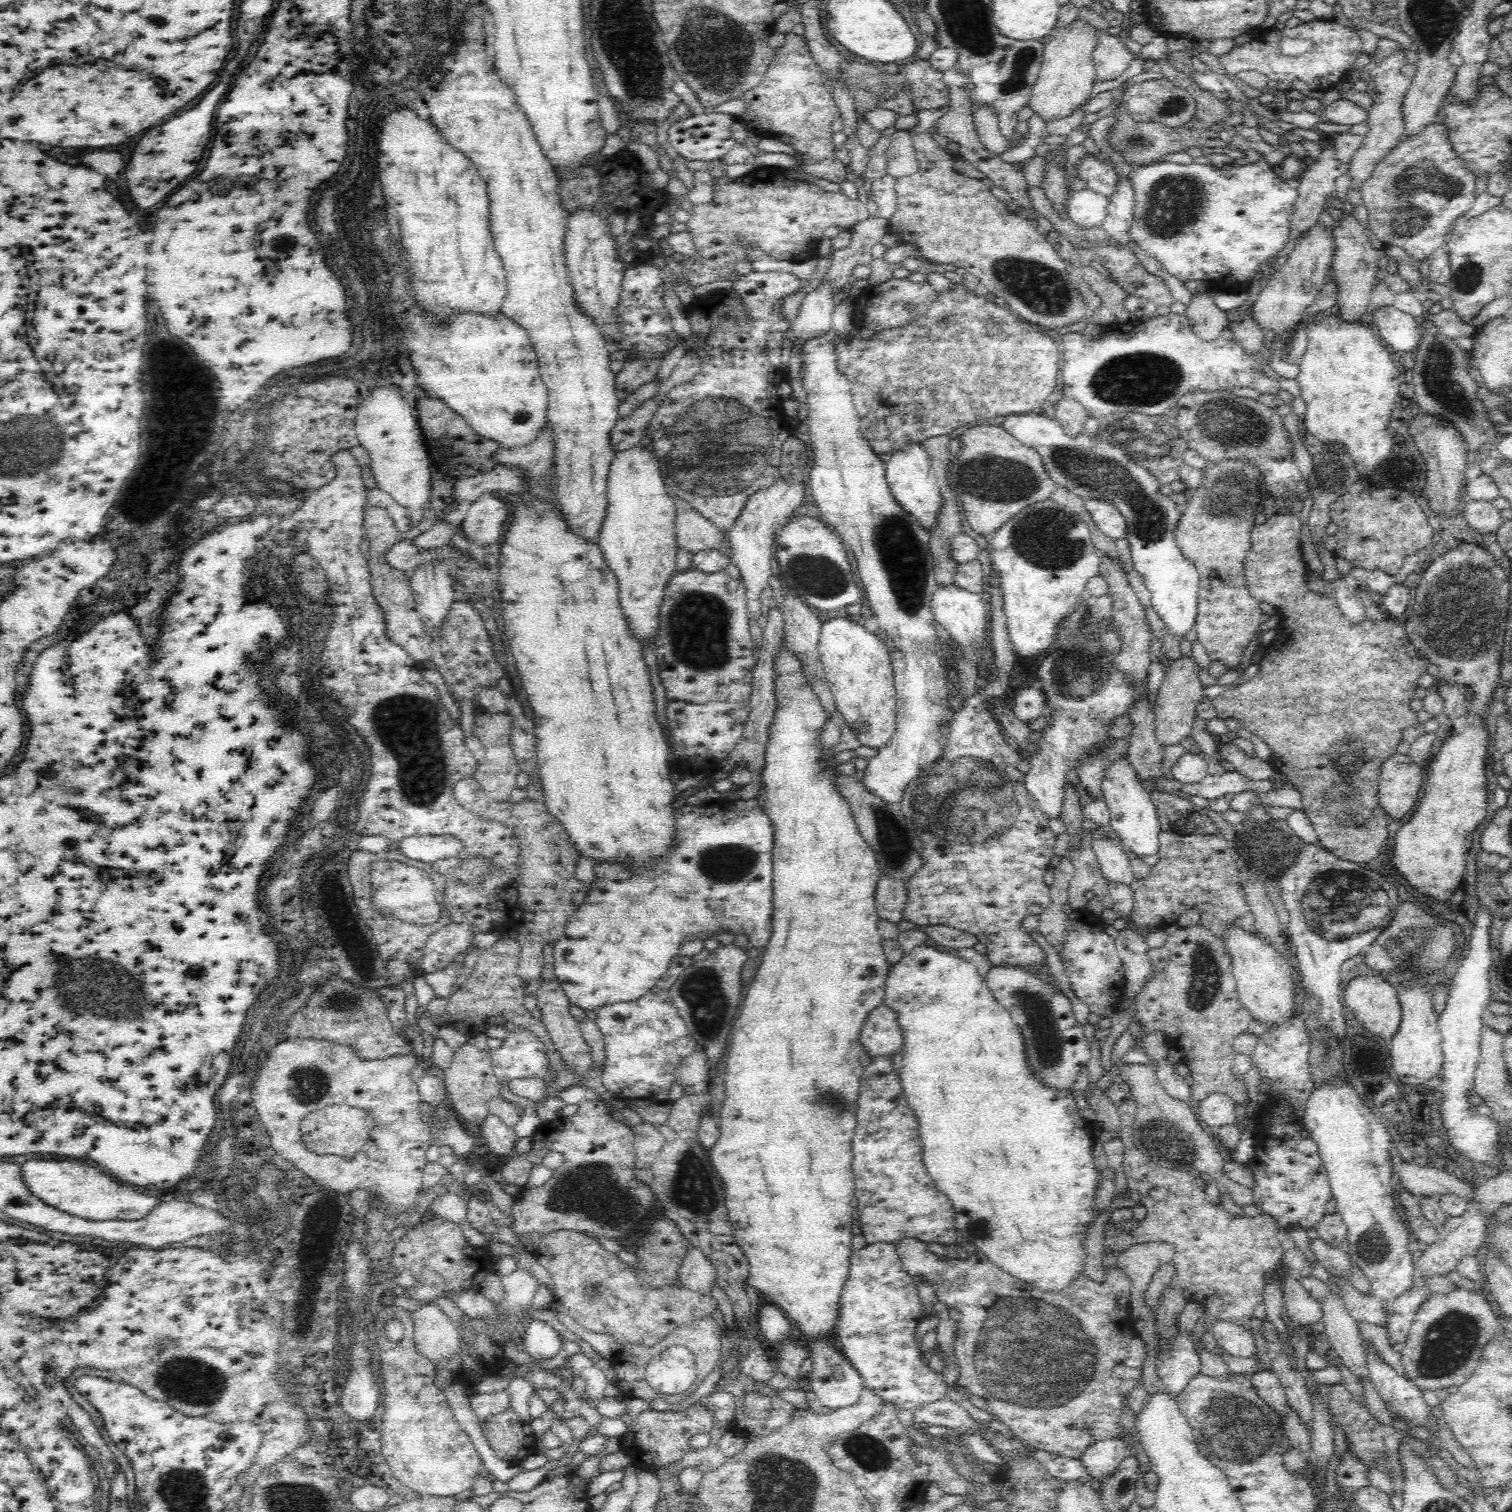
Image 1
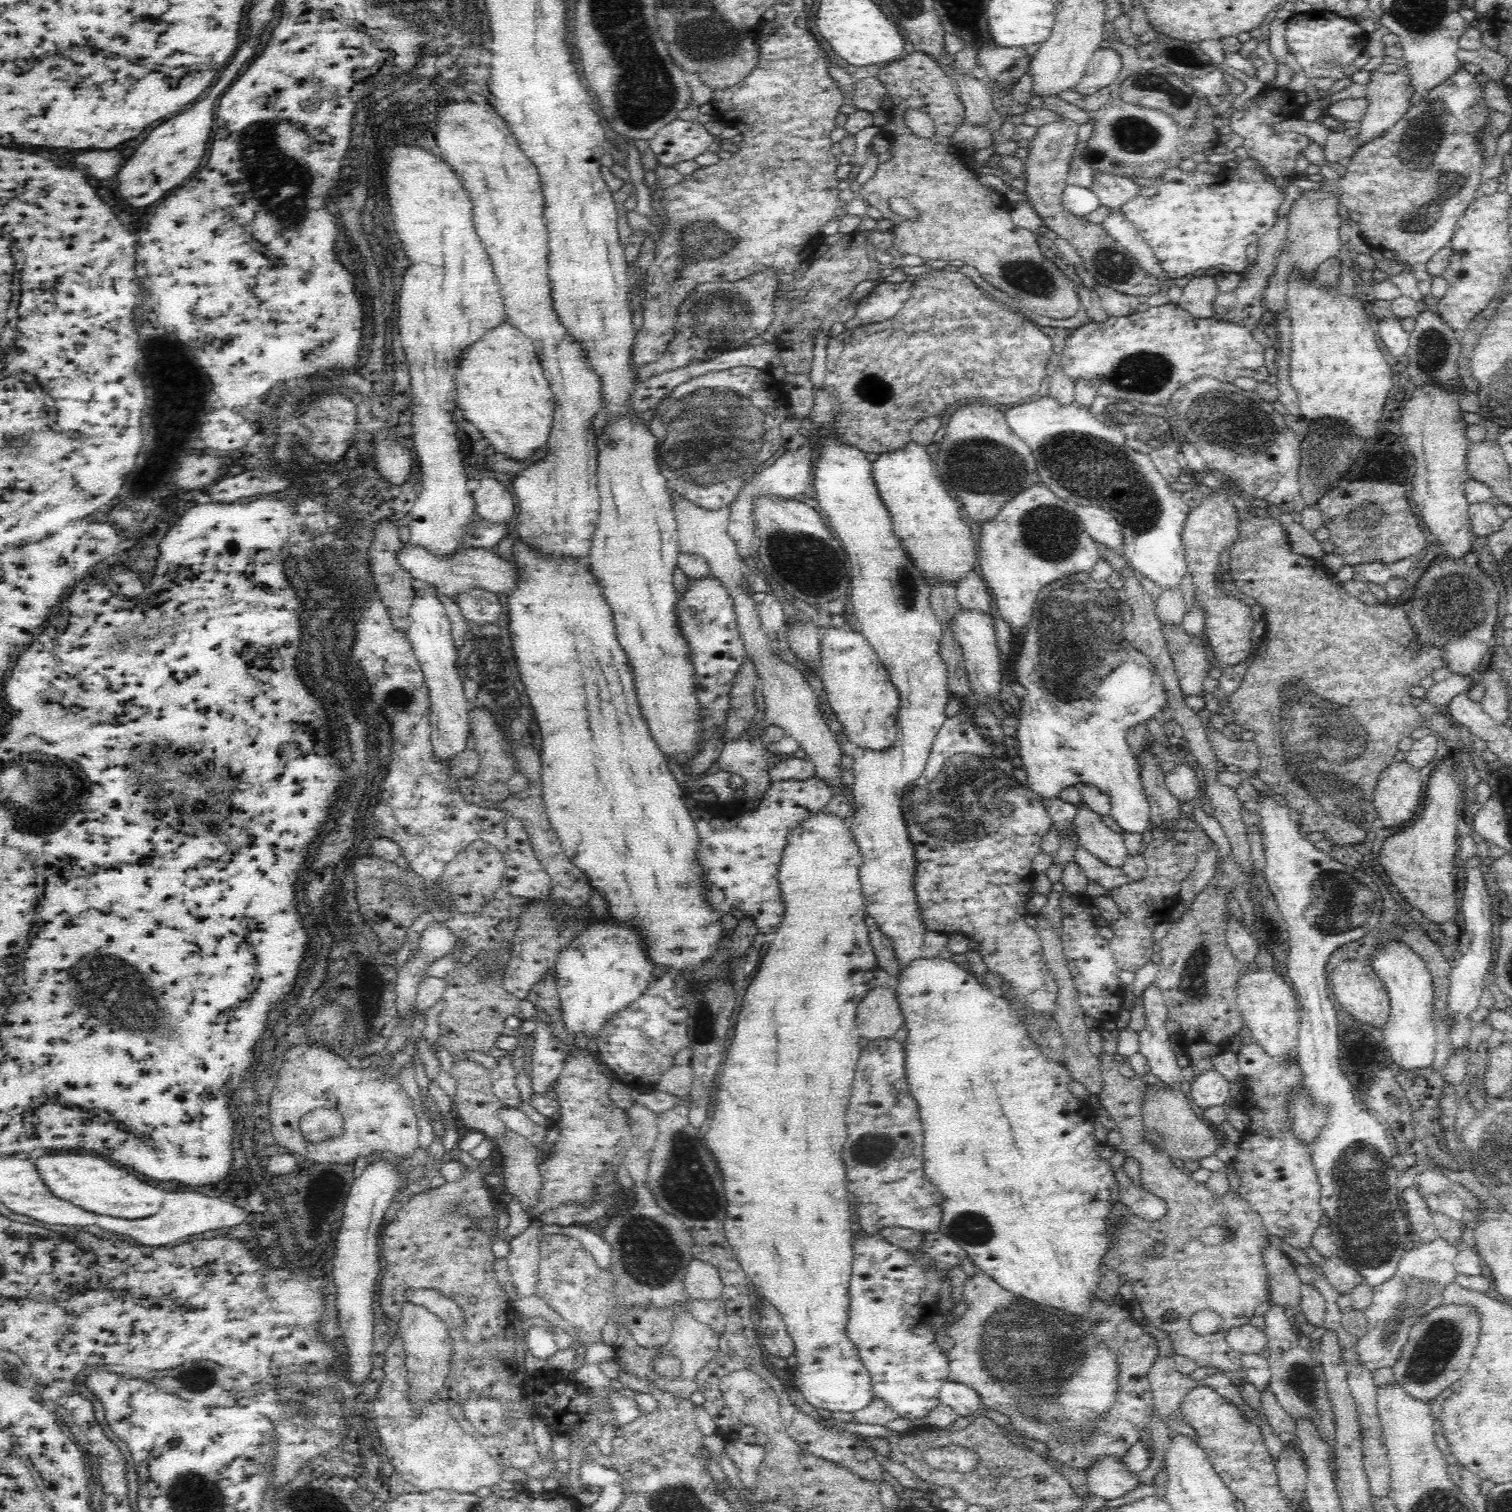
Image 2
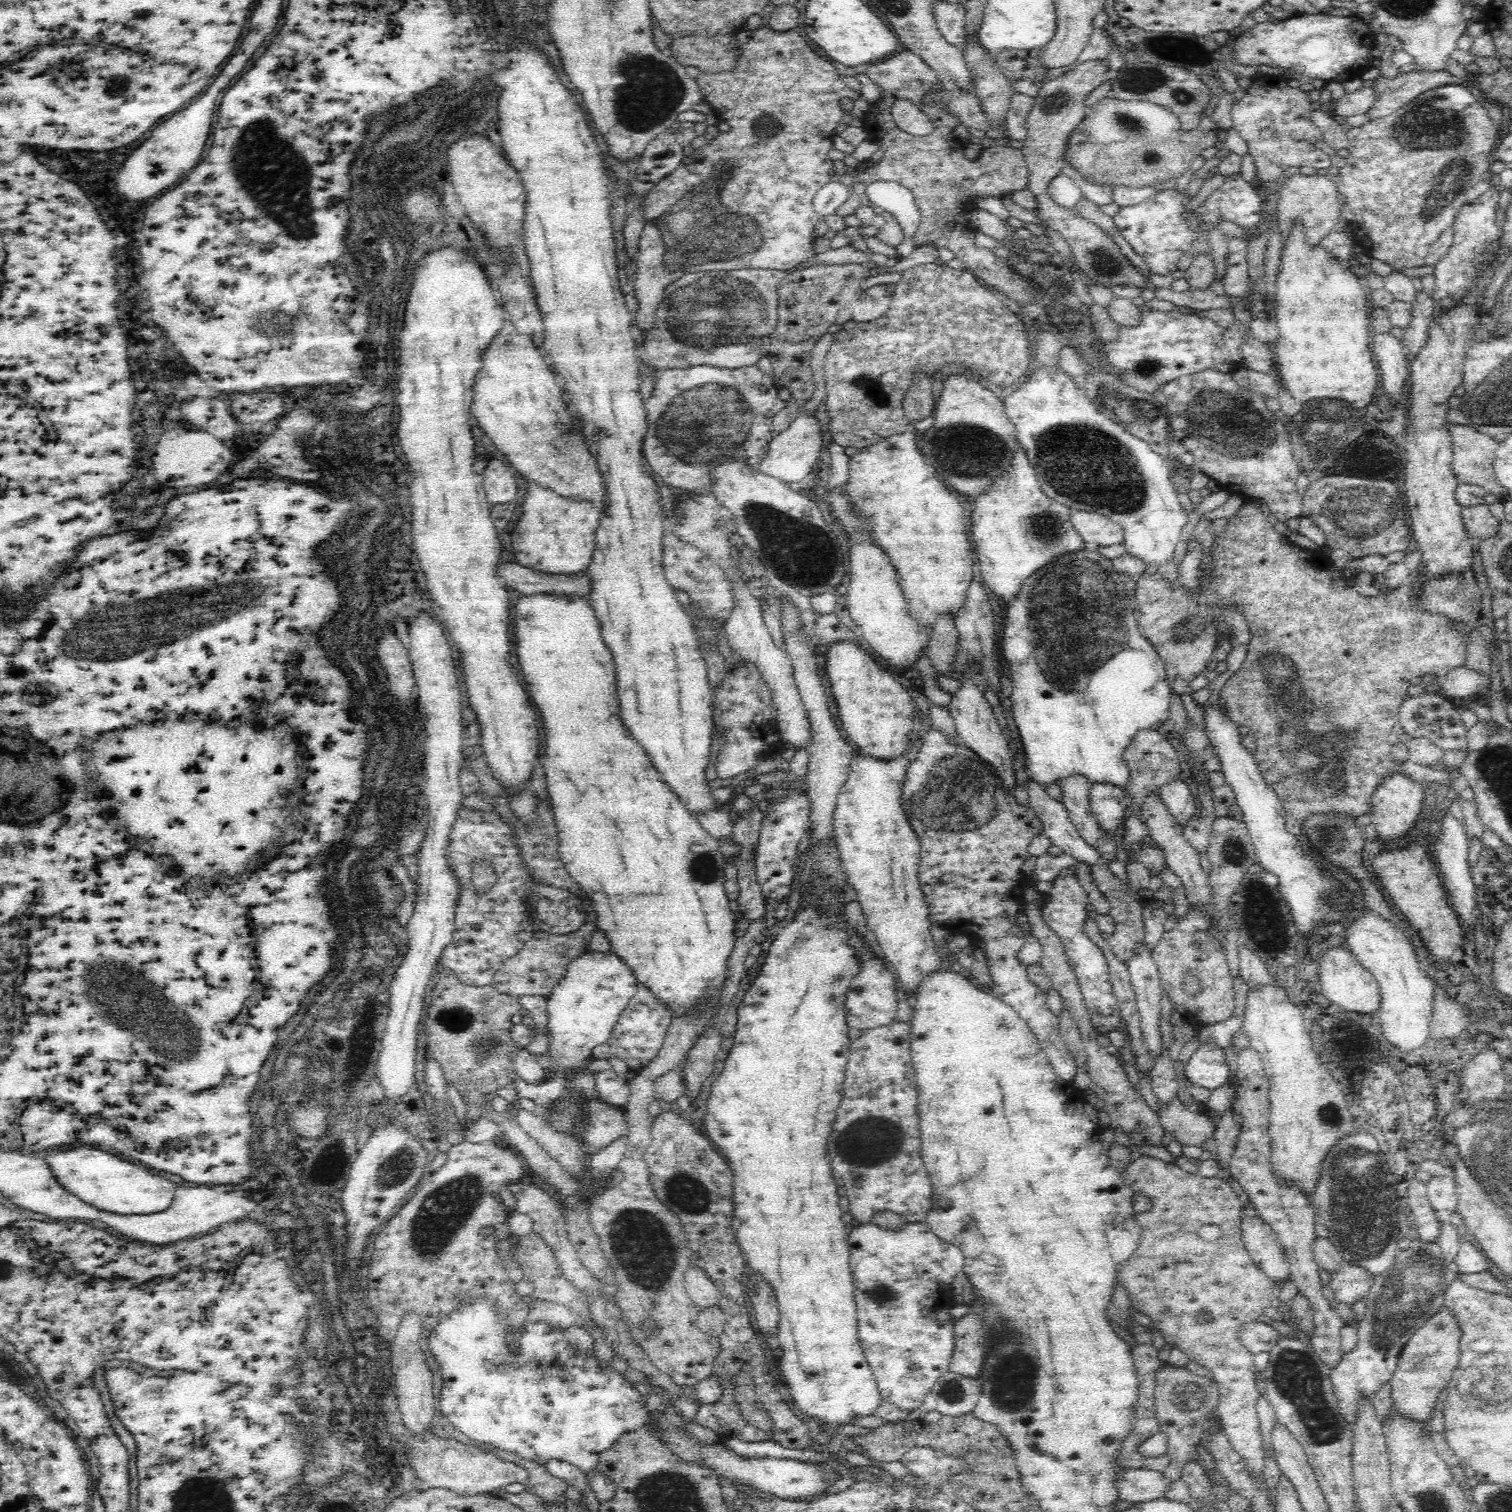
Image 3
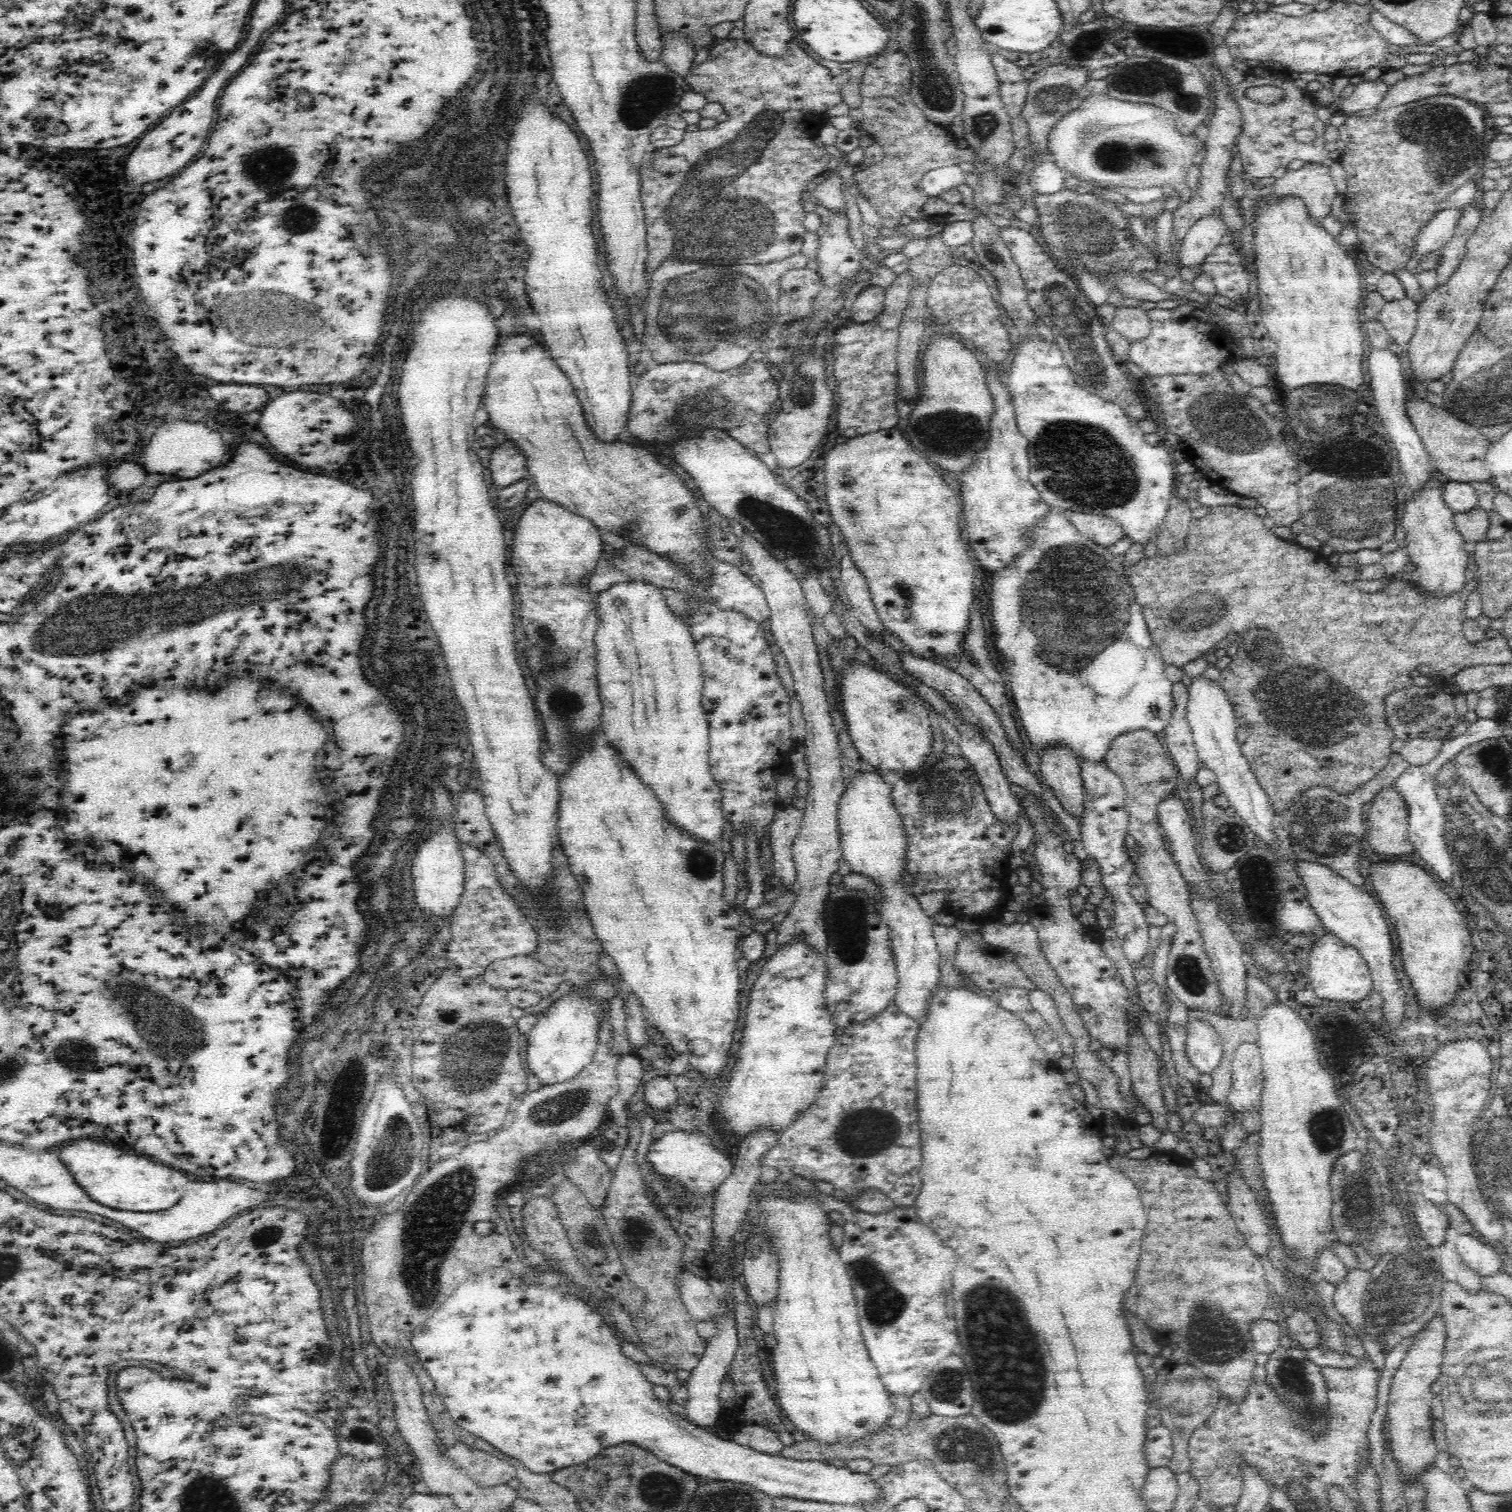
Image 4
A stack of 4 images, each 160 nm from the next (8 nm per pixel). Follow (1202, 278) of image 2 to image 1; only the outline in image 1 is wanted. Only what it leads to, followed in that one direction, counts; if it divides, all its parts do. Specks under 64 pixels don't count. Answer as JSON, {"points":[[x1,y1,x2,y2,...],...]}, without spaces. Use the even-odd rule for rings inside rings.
{"points":[[1209,293,1194,295,1185,316,1192,327,1192,333,1206,343,1221,337,1222,331,1229,326,1226,314,1214,305]]}

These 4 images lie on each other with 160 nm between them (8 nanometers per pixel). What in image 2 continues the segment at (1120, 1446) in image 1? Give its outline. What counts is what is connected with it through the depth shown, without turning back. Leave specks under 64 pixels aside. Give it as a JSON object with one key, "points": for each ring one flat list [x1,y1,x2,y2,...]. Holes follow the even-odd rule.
{"points":[[1102,1456,1084,1471,1087,1490,1107,1501,1124,1496,1139,1483,1139,1478,1124,1467,1119,1456]]}

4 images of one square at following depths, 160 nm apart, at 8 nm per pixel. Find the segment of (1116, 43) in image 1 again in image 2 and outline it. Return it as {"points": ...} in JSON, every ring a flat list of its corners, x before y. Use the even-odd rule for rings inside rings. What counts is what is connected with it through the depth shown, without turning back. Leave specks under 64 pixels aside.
{"points":[[1099,47,1092,55,1082,80,1076,85,1075,91,1089,95,1101,88,1111,85,1122,75,1122,57,1112,48]]}

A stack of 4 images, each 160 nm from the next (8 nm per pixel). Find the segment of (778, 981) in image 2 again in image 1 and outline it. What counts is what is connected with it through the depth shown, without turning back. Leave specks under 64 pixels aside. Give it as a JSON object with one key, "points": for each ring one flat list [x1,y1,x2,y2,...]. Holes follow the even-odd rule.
{"points":[[783,636,782,642,778,646,778,652,776,652,776,662,774,662,774,699,776,699,776,706,774,706,774,716,770,722,769,740,765,744,766,750,764,750,762,766,758,772,753,773,753,781,759,782,753,802,758,803,762,814,768,816,770,823,772,823,772,934,766,950,760,953,764,954,764,958,758,972,756,972,754,982,750,984,748,994,742,1002,742,1012,740,1012,738,1020,733,1022,730,1050,722,1061,722,1067,726,1069,726,1090,723,1105,717,1115,720,1138,708,1153,711,1165,724,1189,725,1207,728,1210,730,1224,734,1227,735,1241,749,1262,749,1278,744,1290,747,1290,748,1284,756,1290,760,1290,772,1300,772,1304,784,1311,793,1324,796,1324,797,1330,802,1332,802,1336,808,1342,807,1348,813,1362,812,1371,805,1376,806,1389,815,1392,817,1400,823,1406,830,1411,836,1411,856,1404,860,1399,862,1388,865,1387,862,1377,854,1365,842,1352,830,1346,828,1334,830,1334,830,1328,834,1329,838,1320,841,1292,844,1282,848,1278,849,1266,854,1253,850,1246,853,1237,851,1228,855,1205,855,1178,850,1162,853,1161,851,1144,857,1127,859,1082,862,1080,864,1072,864,1068,860,1064,860,1057,864,1051,862,1043,859,1041,859,1034,869,1012,883,1004,886,976,888,976,888,969,891,968,891,965,883,954,883,938,878,932,880,918,875,905,876,889,882,873,875,852,863,839,848,802,837,789,835,780,841,775,838,770,840,764,830,756,826,756,826,750,830,748,820,742,829,716,805,677,801,656,791,648]]}

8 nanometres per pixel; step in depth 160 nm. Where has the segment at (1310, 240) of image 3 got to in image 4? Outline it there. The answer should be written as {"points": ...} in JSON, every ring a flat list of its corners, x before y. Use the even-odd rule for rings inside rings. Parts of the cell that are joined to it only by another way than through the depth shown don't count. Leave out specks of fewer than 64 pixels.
{"points":[[1308,163,1302,169,1289,170,1276,179,1272,197,1277,202,1288,197,1302,199,1310,219,1320,224,1321,220,1336,213,1332,202,1337,194,1328,167,1321,163]]}

